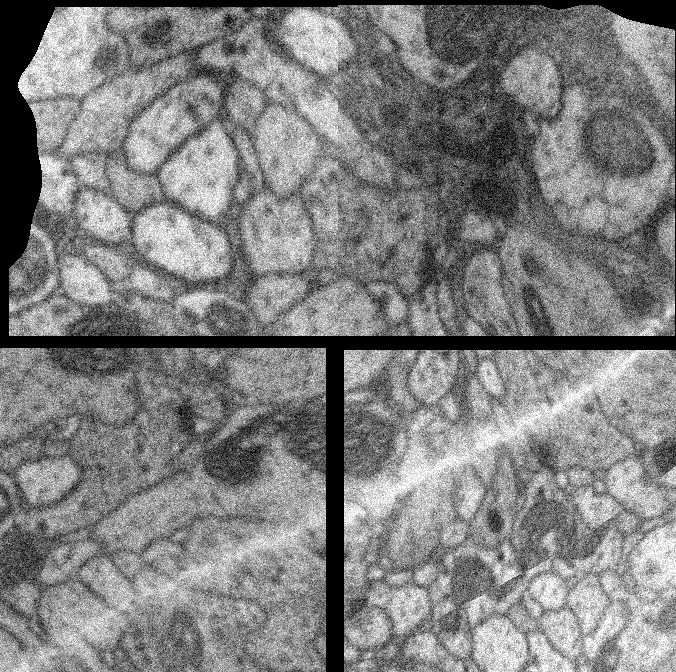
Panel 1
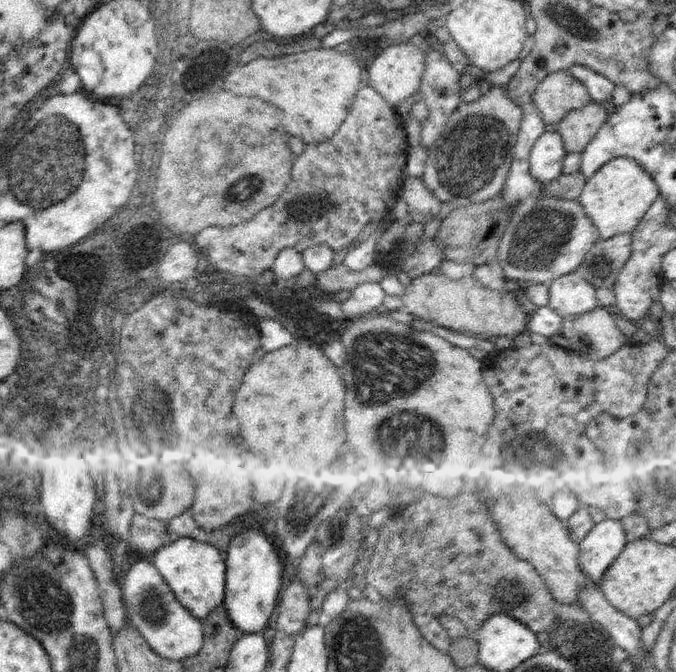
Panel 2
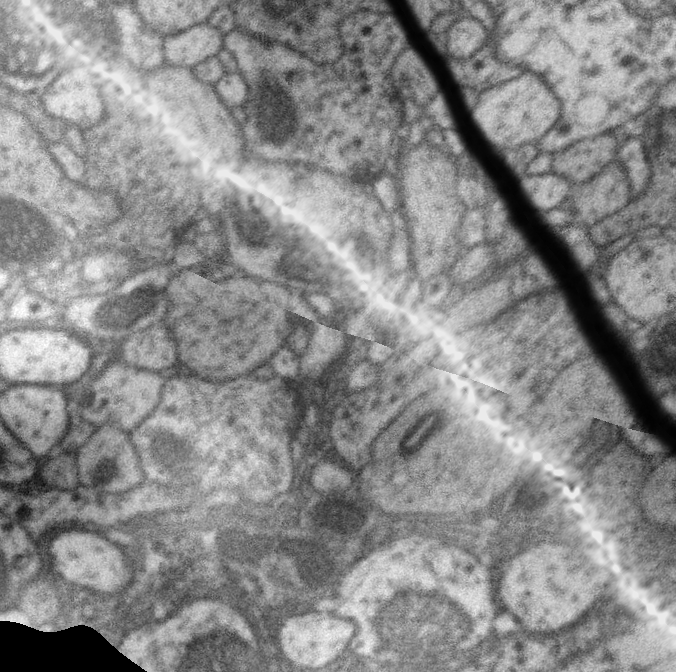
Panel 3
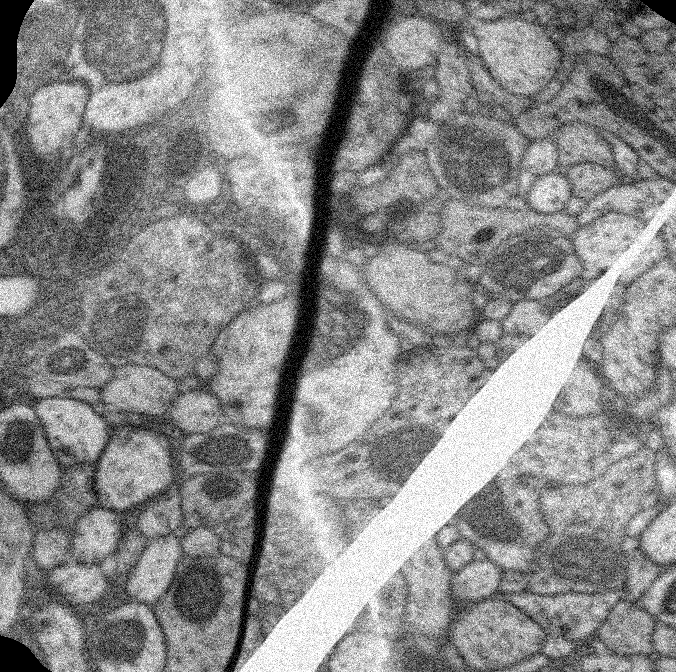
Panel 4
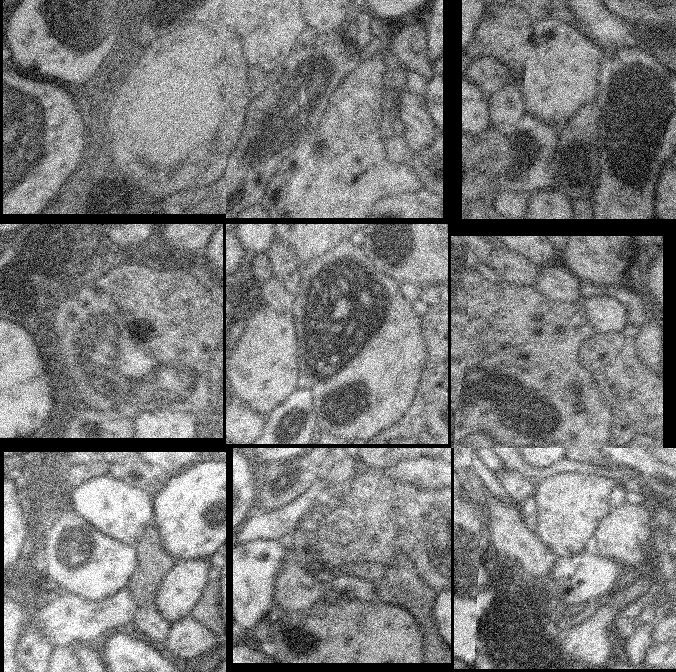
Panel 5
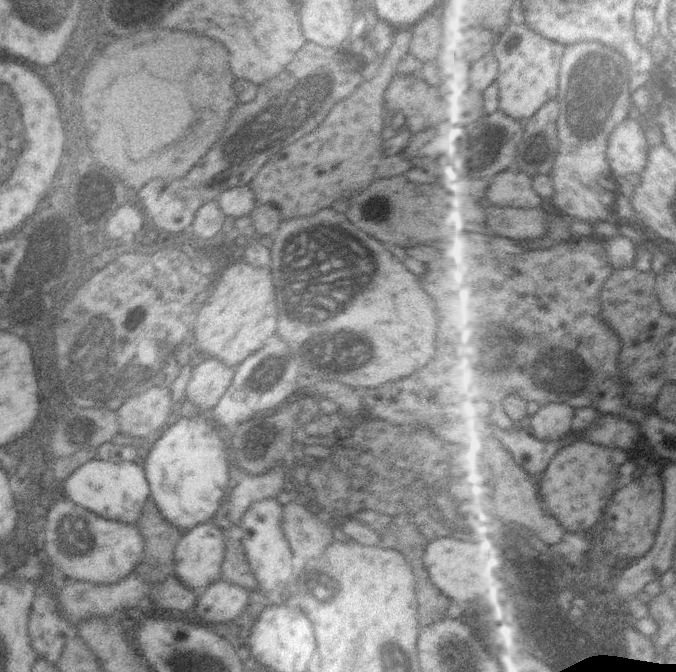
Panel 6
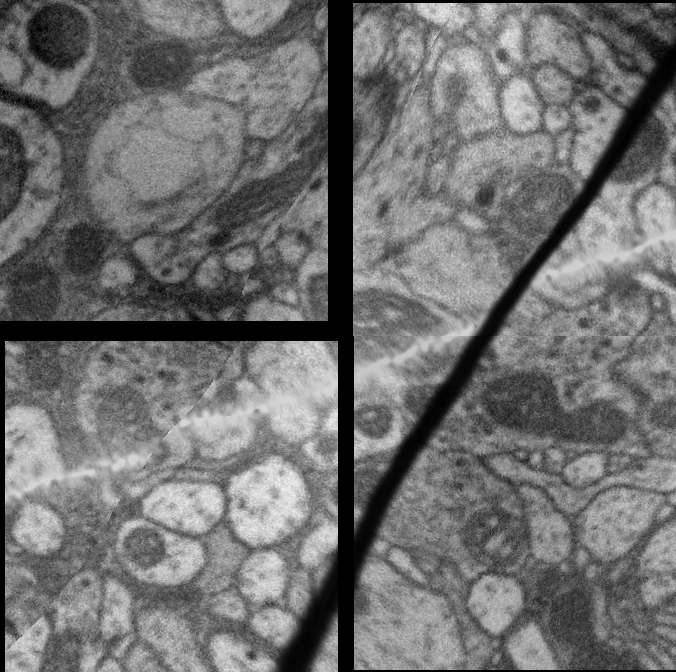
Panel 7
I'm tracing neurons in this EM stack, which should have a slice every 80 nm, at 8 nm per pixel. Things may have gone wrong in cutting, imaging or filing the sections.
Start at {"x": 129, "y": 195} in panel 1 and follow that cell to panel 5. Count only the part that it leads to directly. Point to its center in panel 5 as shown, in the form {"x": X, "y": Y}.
{"x": 153, "y": 562}

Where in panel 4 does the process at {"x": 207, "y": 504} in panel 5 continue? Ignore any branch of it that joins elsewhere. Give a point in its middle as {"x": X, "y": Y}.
{"x": 130, "y": 470}

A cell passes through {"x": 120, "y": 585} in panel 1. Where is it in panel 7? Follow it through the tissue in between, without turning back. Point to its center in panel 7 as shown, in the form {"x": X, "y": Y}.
{"x": 584, "y": 470}

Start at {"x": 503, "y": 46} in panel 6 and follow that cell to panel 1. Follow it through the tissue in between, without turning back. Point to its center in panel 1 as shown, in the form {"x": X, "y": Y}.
{"x": 502, "y": 652}

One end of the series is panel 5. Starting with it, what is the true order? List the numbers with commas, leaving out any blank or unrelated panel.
5, 6, 7, 4, 2, 3, 1

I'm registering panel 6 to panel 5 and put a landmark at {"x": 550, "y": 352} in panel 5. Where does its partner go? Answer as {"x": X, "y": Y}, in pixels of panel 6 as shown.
{"x": 572, "y": 298}

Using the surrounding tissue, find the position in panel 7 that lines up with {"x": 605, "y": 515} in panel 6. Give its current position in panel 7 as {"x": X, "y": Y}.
{"x": 642, "y": 548}

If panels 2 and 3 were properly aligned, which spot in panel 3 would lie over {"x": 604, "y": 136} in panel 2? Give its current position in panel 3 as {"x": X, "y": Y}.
{"x": 579, "y": 134}

